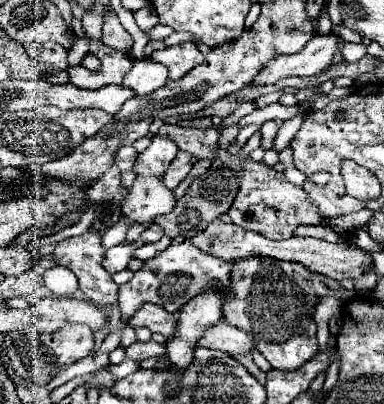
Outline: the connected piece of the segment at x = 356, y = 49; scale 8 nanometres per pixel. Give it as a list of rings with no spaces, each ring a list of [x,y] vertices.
[[[345,43],[341,53],[343,53],[343,61],[355,63],[355,61],[359,61],[367,53],[367,47],[363,43]]]

